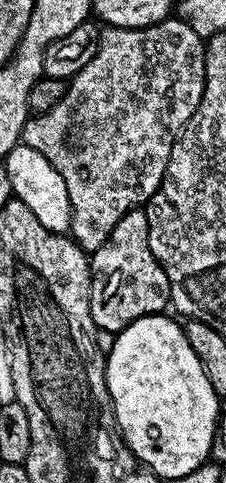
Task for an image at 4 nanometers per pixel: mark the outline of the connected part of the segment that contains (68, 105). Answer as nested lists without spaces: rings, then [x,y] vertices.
[[[168,18],[144,28],[104,27],[99,34],[99,45],[97,46],[97,54],[93,54],[93,62],[89,62],[89,66],[85,66],[85,70],[81,70],[76,76],[71,77],[67,92],[61,98],[61,102],[57,102],[57,106],[53,106],[53,110],[40,116],[32,115],[25,122],[21,137],[22,143],[37,150],[37,154],[44,156],[55,167],[57,174],[61,174],[61,178],[65,178],[65,190],[69,190],[69,206],[71,207],[69,235],[84,252],[90,254],[97,251],[107,241],[113,226],[117,226],[119,219],[126,212],[146,205],[147,201],[151,199],[151,195],[161,186],[175,139],[179,137],[183,127],[193,118],[193,114],[201,102],[201,94],[205,90],[206,57],[207,46],[204,37],[198,36],[187,25],[187,21],[182,18]]]

